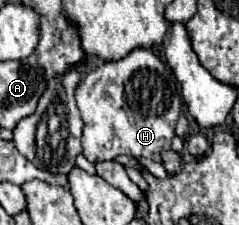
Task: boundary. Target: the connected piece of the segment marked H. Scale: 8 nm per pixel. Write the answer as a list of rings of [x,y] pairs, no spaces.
[[[135,49],[121,61],[99,65],[83,77],[75,99],[85,123],[81,139],[83,155],[91,163],[109,161],[117,155],[133,155],[161,163],[161,153],[171,149],[177,117],[181,113],[181,99],[175,75],[151,49]]]

